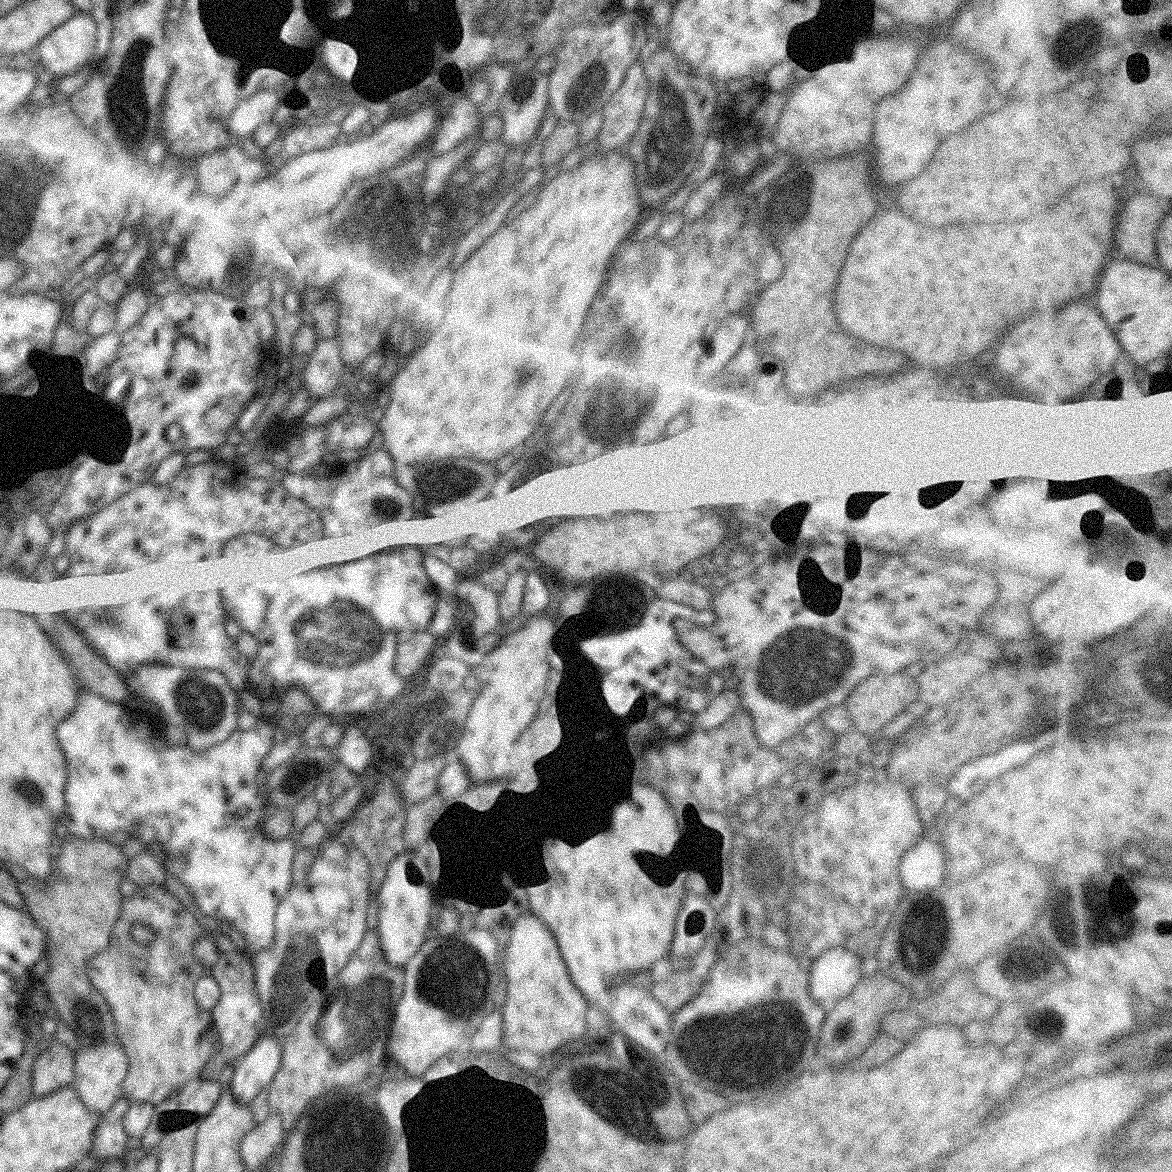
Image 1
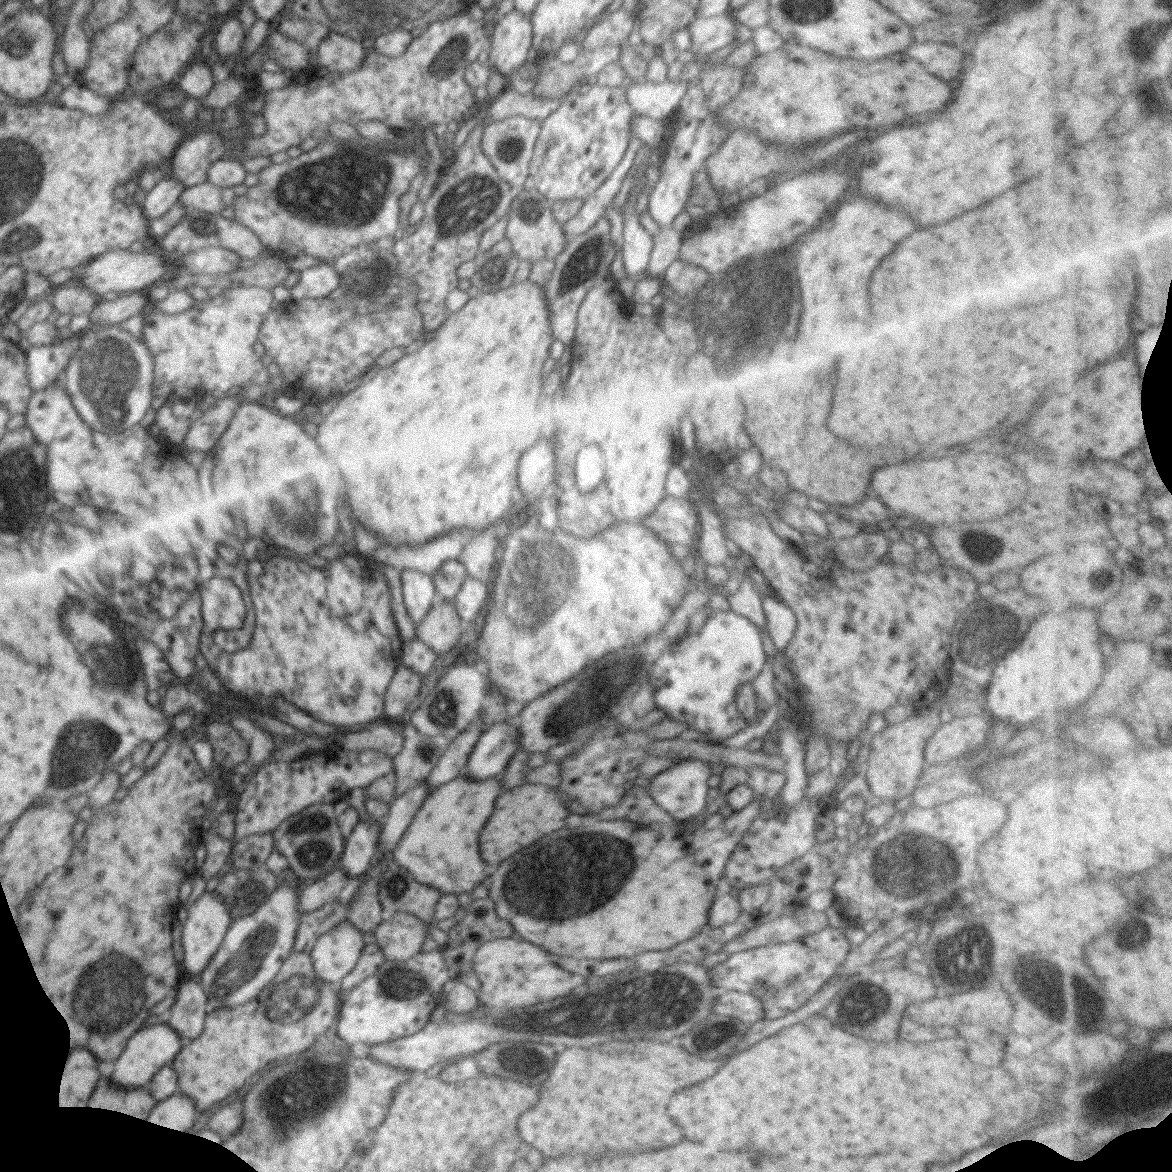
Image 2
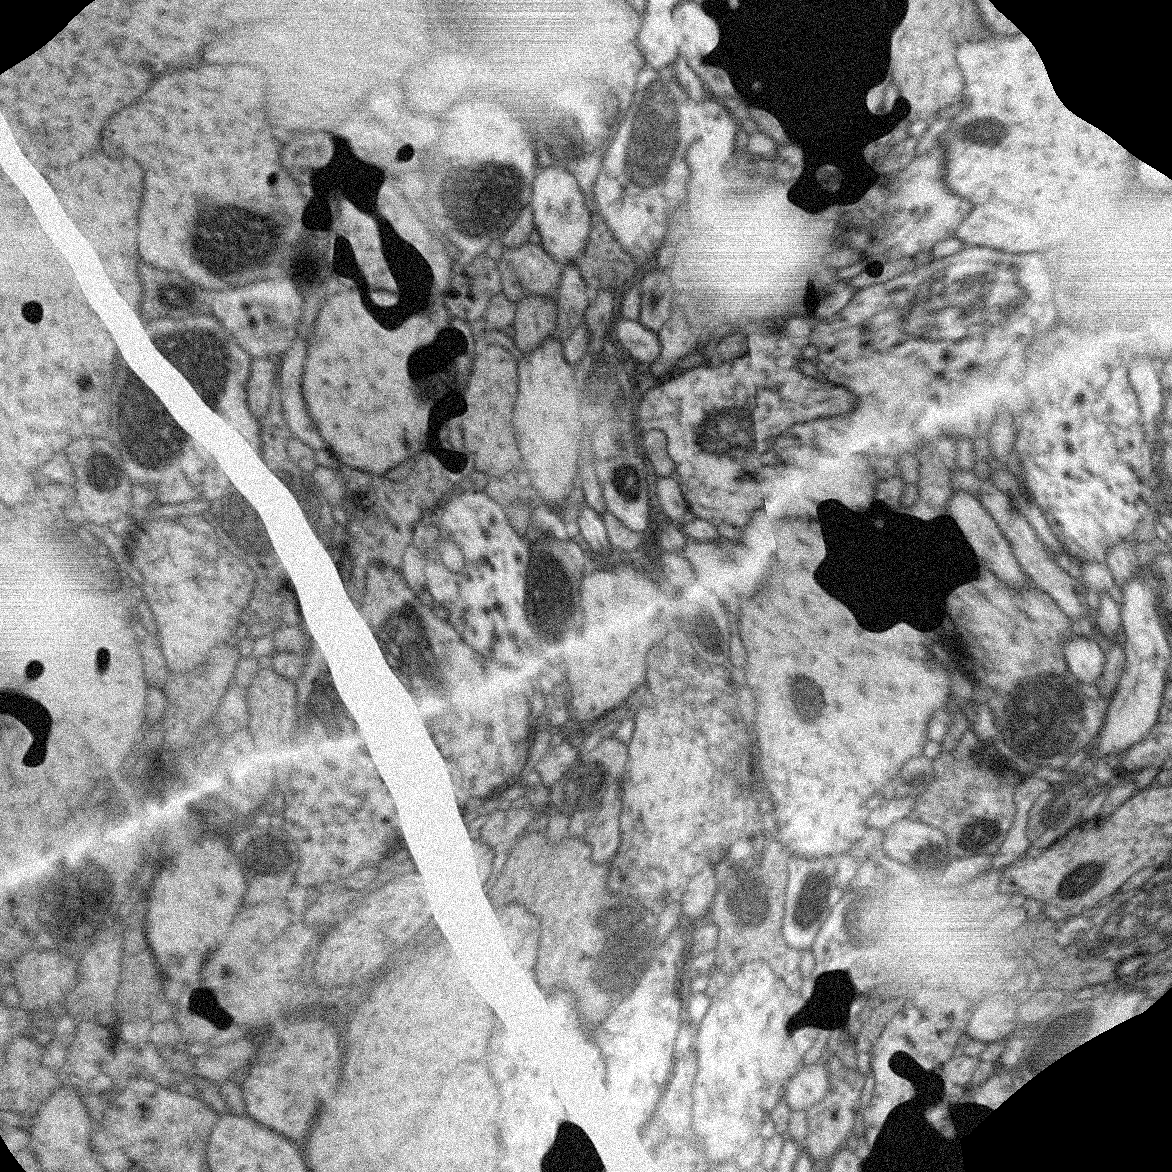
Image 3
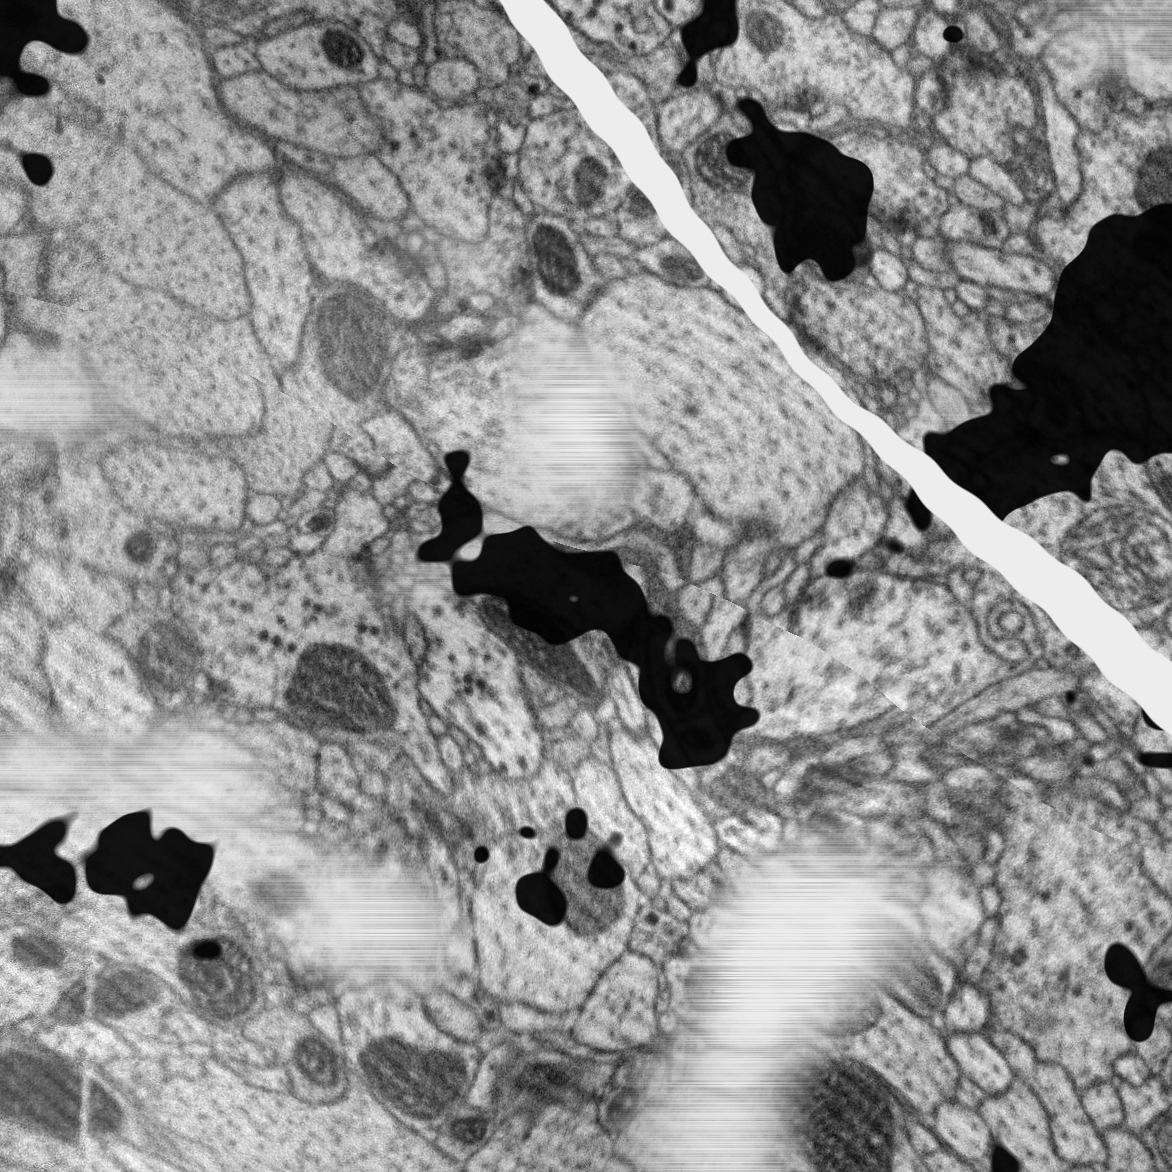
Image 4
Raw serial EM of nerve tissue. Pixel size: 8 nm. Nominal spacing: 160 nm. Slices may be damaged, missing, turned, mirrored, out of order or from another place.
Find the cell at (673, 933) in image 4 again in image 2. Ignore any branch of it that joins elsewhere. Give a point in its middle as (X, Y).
(481, 926)

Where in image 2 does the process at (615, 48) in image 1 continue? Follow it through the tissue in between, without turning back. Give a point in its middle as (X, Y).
(578, 148)

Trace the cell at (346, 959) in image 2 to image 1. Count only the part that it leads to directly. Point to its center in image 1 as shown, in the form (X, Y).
(405, 907)

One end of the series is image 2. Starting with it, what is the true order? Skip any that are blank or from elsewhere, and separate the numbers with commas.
2, 4, 3, 1

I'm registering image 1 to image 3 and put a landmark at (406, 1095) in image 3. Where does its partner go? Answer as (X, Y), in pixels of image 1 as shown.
(977, 257)

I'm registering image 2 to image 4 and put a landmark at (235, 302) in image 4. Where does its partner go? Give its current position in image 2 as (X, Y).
(896, 289)

